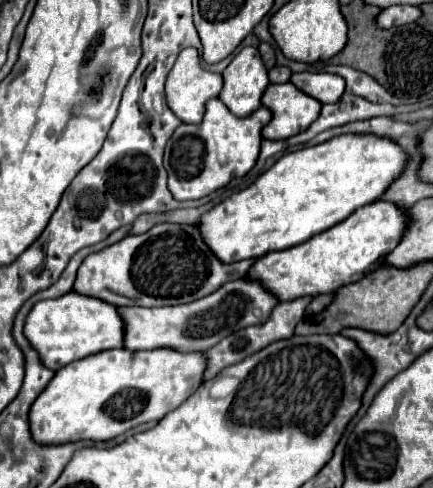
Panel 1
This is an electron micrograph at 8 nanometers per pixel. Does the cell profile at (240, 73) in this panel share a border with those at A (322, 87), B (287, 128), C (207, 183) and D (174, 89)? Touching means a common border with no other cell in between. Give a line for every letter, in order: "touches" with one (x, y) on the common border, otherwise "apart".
A: apart
B: touches (262, 94)
C: touches (232, 112)
D: touches (222, 85)

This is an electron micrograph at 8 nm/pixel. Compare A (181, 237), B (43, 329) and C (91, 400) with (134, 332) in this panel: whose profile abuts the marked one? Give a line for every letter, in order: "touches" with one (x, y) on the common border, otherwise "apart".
A: touches (181, 303)
B: touches (123, 326)
C: touches (159, 349)

